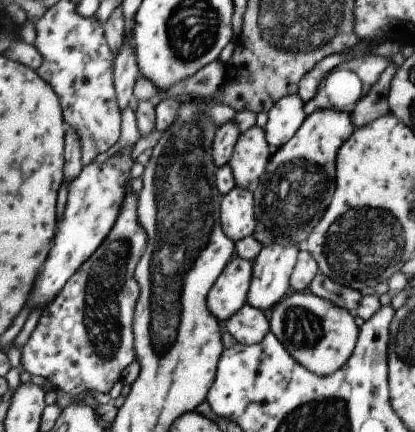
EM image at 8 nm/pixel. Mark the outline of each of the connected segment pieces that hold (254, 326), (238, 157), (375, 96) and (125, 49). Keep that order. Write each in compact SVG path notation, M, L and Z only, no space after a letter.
M246 304L223 323L238 343L253 345L259 343L269 331L269 314Z
M254 125L251 129L241 132L228 162L233 170L235 183L254 192L272 154L264 129Z
M394 65L388 66L380 75L378 82L362 97L350 113L352 124L355 128L365 127L373 120L390 114L390 107L387 102L391 80L397 71Z
M126 37L113 60L113 83L121 112L128 106L130 100L134 99L133 88L138 71L139 66L133 41Z

